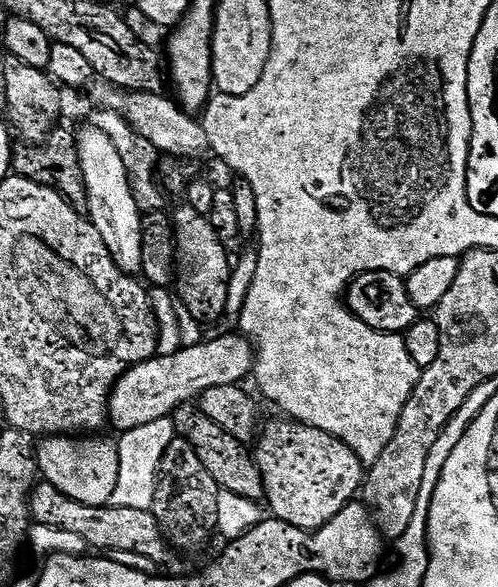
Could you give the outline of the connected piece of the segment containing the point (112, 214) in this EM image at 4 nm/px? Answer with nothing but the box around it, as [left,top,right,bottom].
[77,125,144,276]

